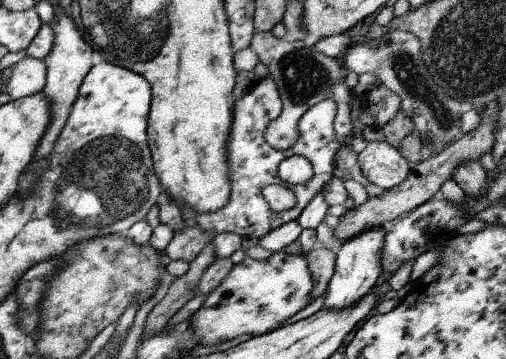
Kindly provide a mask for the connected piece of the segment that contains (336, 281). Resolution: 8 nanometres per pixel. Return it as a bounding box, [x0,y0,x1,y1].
[324,228,384,311]

